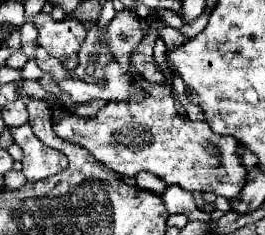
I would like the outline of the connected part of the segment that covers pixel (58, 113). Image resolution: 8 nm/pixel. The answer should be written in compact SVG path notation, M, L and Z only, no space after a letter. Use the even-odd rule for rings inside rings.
M145 79L139 81L139 85L145 91L143 101L111 101L94 117L80 117L65 111L39 81L21 81L19 97L45 101L53 109L55 133L65 141L85 147L115 173L135 177L139 171L151 171L167 185L179 185L187 191L213 191L215 195L235 199L247 179L247 169L235 155L237 141L215 135L205 121L185 121L185 117L177 113L175 99L167 85L153 85ZM213 151L223 151L223 159L215 157Z

